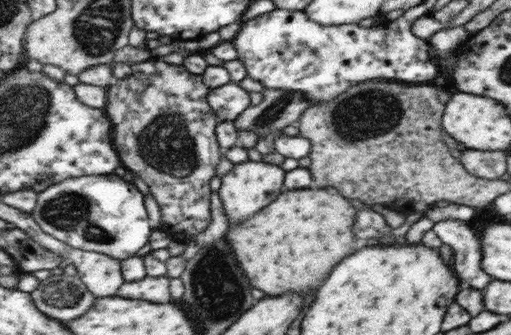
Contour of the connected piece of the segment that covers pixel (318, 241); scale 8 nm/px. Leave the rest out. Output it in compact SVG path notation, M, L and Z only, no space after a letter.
M295 190L285 192L269 210L261 210L253 222L241 222L241 226L229 226L225 240L231 244L235 258L245 272L249 284L269 296L287 292L303 292L305 300L325 282L333 266L353 250L357 250L357 238L353 238L353 218L357 216L357 202L345 198L341 190Z

